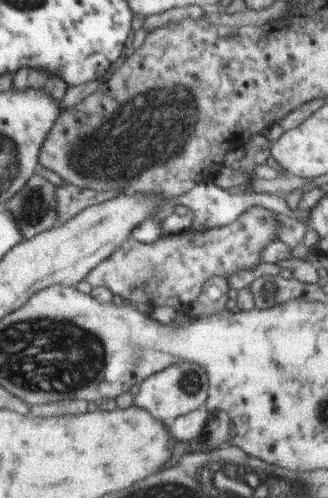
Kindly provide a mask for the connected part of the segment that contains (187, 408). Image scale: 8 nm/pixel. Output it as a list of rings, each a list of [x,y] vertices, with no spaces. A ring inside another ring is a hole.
[[[177,362],[169,364],[163,370],[147,376],[138,384],[138,392],[134,396],[134,405],[149,412],[156,420],[165,425],[171,423],[177,416],[187,414],[206,402],[207,372],[200,364],[194,362]]]

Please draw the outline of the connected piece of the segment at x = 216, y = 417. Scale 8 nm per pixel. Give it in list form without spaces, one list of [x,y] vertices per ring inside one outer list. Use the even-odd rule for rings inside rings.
[[[218,411],[211,413],[205,426],[201,440],[205,445],[199,452],[217,450],[219,447],[233,445],[234,422],[225,412]]]

